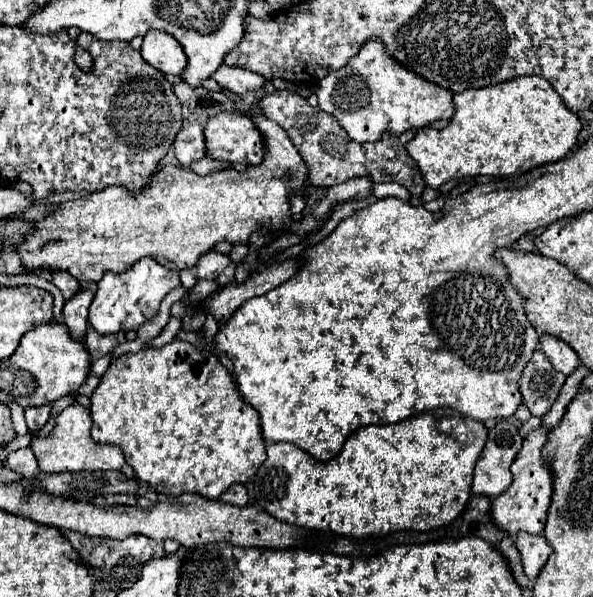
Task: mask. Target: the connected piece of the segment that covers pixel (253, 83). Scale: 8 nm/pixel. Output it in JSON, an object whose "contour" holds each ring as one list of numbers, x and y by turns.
{"contour":[[226,63,220,65,220,69,212,75,212,79,218,85,226,87,228,91,232,91,236,95,242,95,242,93,246,93,250,89,260,89,264,85,264,81,266,81,262,75,258,75,258,73,250,71,250,69,230,67]]}

